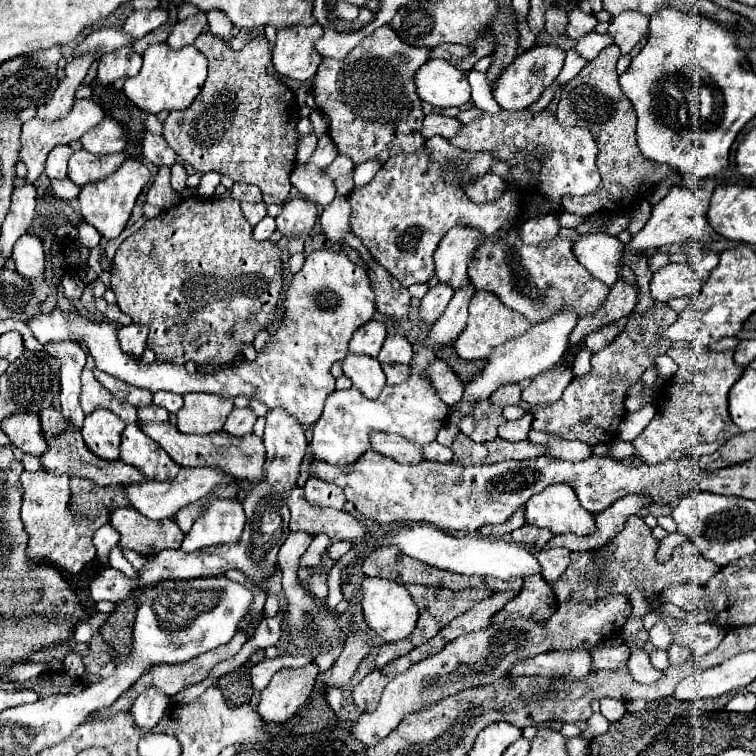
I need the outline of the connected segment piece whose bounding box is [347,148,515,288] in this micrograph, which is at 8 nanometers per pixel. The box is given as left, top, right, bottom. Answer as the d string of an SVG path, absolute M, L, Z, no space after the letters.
M427 148L413 154L391 156L369 184L355 188L347 200L351 204L353 234L361 238L373 260L379 262L405 288L431 280L435 272L433 254L441 238L453 226L463 224L477 228L483 234L495 234L515 206L513 194L503 194L499 200L489 204L471 202L459 186L443 180L439 164Z

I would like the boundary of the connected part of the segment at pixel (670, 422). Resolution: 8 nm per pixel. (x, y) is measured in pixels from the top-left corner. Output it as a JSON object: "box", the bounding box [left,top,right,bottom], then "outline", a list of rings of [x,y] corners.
{"box":[633,348,745,464],"outline":[[[671,348],[669,356],[679,364],[675,376],[671,376],[655,394],[655,418],[633,440],[635,454],[645,464],[659,464],[665,460],[679,460],[683,456],[701,458],[715,452],[733,434],[741,432],[727,414],[727,394],[731,386],[743,376],[745,366],[733,360],[735,350],[707,352],[691,348]]]}

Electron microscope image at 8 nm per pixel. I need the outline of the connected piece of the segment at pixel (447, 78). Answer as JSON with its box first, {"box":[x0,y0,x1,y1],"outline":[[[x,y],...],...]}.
{"box":[415,58,471,108],"outline":[[[441,58],[427,60],[417,70],[415,86],[419,98],[437,108],[463,106],[471,98],[467,74]]]}

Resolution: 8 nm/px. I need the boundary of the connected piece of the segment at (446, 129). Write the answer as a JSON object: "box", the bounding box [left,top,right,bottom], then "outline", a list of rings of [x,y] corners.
{"box":[421,114,461,140],"outline":[[[429,114],[423,120],[423,128],[421,134],[425,140],[429,140],[431,136],[439,134],[443,138],[453,138],[457,134],[457,130],[461,128],[457,118],[447,118],[447,116],[437,116],[437,114]]]}

